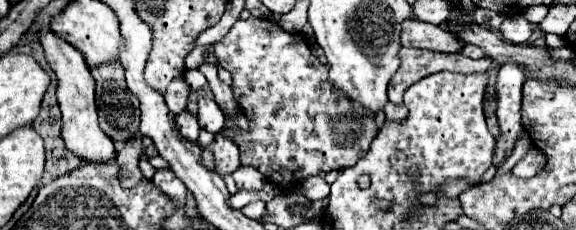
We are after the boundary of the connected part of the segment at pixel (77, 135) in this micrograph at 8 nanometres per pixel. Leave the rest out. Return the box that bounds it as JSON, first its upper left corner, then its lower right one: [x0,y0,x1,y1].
[40,31,114,163]

